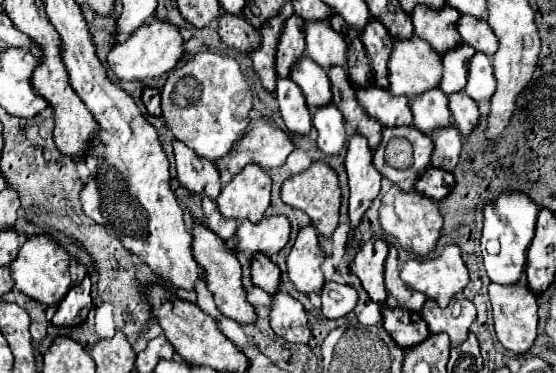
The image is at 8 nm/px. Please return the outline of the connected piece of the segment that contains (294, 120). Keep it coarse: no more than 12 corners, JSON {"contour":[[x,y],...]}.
{"contour":[[278,80],[276,98],[286,128],[308,136],[312,116],[302,90]]}

